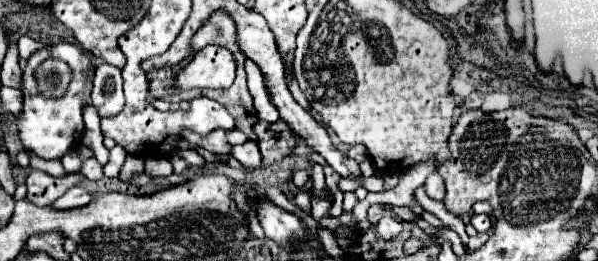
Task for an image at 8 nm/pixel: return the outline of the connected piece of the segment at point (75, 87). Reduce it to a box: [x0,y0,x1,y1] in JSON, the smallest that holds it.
[17,43,91,159]

